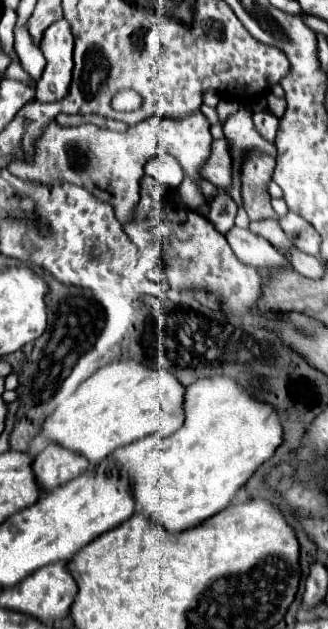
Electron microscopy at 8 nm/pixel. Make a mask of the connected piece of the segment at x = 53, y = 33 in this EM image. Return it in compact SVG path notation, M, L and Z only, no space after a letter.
M60 19L58 23L52 23L42 37L40 45L44 57L46 57L46 69L42 73L42 79L36 87L36 99L44 103L52 103L66 97L66 91L70 87L72 79L72 51L74 51L74 39L70 33L70 23L66 19Z

